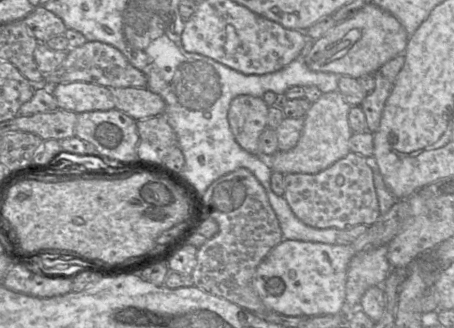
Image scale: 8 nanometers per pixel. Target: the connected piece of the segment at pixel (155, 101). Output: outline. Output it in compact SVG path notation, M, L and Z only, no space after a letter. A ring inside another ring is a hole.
M111 88L115 108L137 120L163 114L166 103L148 88Z

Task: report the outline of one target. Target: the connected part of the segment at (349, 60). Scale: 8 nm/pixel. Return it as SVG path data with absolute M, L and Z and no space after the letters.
M368 1L354 16L337 22L330 31L315 40L305 62L315 72L330 72L358 79L374 74L386 62L404 54L408 41L409 36L399 20Z

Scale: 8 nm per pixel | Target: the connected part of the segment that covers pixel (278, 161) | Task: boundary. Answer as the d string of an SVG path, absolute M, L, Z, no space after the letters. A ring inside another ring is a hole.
M339 91L322 93L305 114L302 133L294 148L288 151L278 151L274 155L258 154L257 156L272 171L283 174L315 174L328 168L350 152L350 138L353 135L348 122L350 108L351 106Z

